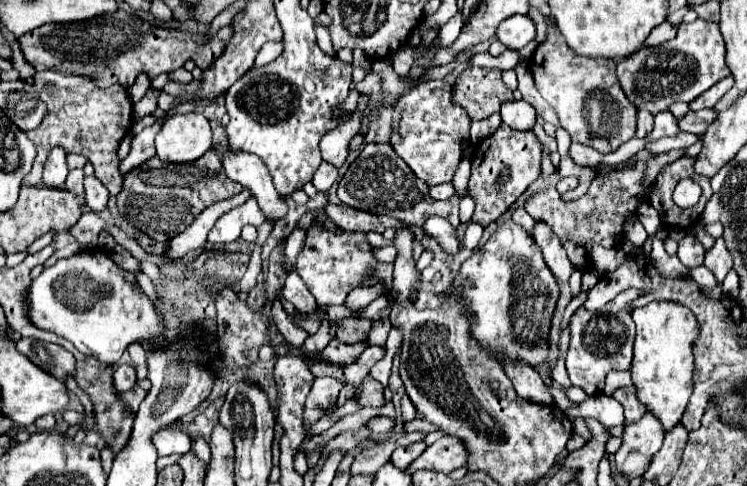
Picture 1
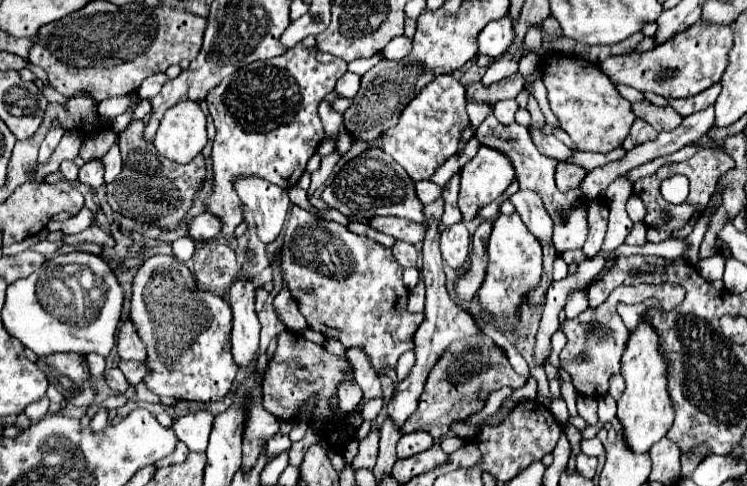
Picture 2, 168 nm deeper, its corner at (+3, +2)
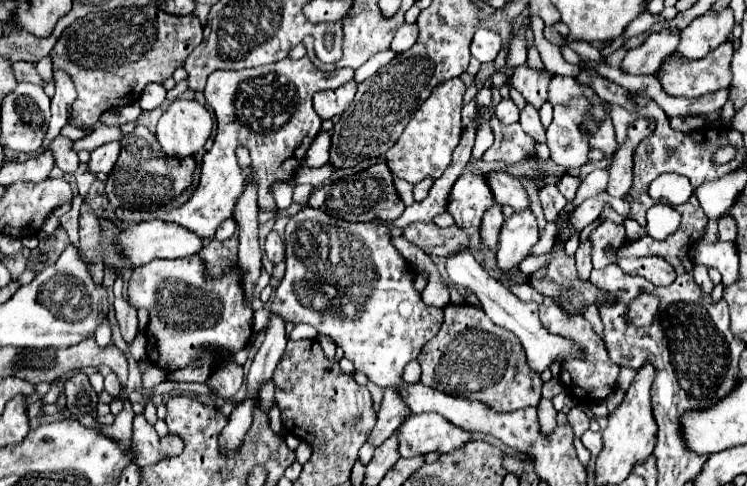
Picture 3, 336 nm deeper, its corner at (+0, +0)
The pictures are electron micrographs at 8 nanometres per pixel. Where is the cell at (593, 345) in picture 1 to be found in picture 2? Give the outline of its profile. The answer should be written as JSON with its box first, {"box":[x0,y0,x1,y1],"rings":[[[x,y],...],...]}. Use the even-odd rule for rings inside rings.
{"box":[559,283,685,397],"rings":[[[663,283],[659,287],[655,287],[655,285],[617,287],[609,295],[609,299],[603,305],[599,305],[597,309],[589,307],[575,319],[565,319],[561,323],[561,329],[567,337],[567,345],[563,347],[559,359],[561,359],[561,369],[571,377],[571,383],[575,385],[577,393],[589,395],[589,397],[601,397],[609,389],[609,379],[613,375],[621,373],[621,355],[629,341],[629,329],[623,325],[619,313],[617,313],[619,303],[635,305],[635,303],[643,303],[645,299],[653,297],[661,303],[663,311],[671,311],[683,301],[683,295],[685,295],[683,287],[671,285],[671,283]]]}

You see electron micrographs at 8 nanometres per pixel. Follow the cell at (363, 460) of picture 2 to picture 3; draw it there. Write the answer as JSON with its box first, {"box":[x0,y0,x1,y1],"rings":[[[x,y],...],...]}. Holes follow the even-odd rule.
{"box":[368,389,410,447],"rings":[[[384,389],[384,401],[378,411],[376,425],[368,435],[368,443],[372,447],[382,445],[384,439],[388,439],[390,433],[394,433],[394,429],[398,429],[400,421],[408,415],[410,415],[410,409],[406,409],[406,405],[402,405],[402,397],[398,397],[398,391]]]}

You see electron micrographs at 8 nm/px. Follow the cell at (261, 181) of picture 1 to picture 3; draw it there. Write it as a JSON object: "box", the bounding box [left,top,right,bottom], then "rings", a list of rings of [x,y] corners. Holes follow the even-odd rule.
{"box":[264,229,284,263],"rings":[[[274,229],[268,233],[264,249],[266,249],[266,255],[268,255],[268,259],[270,259],[272,263],[282,261],[282,257],[284,257],[284,243],[282,243],[280,235],[278,235]]]}

